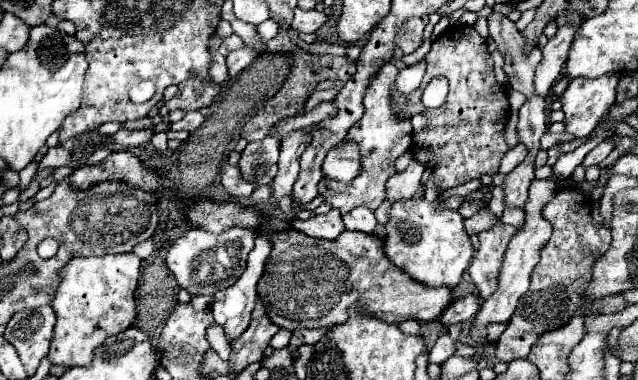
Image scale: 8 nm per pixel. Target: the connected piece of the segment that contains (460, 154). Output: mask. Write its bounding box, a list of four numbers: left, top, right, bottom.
[397,23,509,195]

